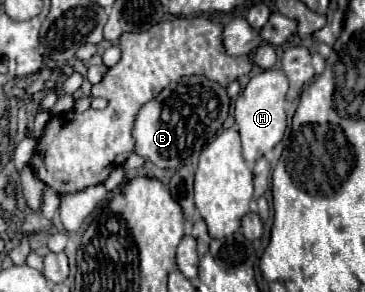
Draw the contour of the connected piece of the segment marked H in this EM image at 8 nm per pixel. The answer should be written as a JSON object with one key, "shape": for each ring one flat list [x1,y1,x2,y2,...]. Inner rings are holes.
{"shape":[[263,70,253,76,245,90,235,102,235,124,243,142,243,158,253,166,265,152,281,142,285,134,285,94,287,94,287,76,281,70]]}

